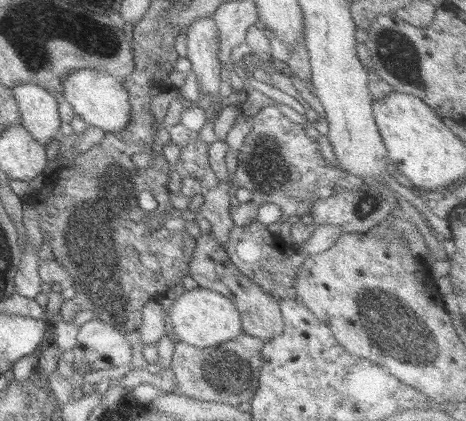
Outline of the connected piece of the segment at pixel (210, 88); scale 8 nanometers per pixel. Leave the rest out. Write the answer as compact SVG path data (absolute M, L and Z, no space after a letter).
M213 17L195 21L185 31L187 35L187 59L191 71L197 75L200 91L209 97L220 97L225 93L222 77L223 64L217 57L218 31Z

